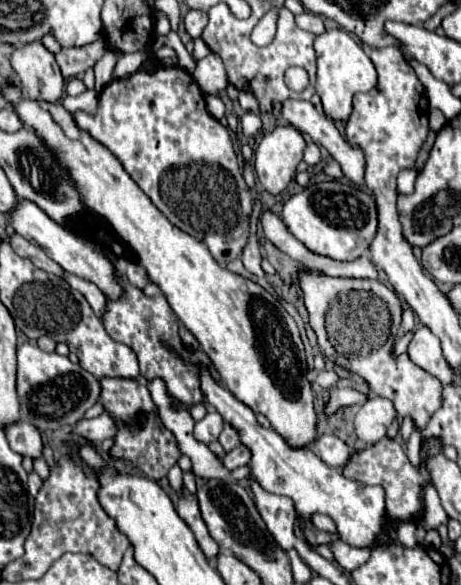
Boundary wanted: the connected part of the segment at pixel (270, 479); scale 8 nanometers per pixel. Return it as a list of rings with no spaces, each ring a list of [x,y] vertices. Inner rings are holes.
[[[198,364],[198,376],[200,376],[200,388],[204,394],[204,400],[210,408],[214,408],[226,424],[230,424],[244,446],[248,446],[252,458],[250,468],[258,484],[272,494],[288,496],[296,504],[296,512],[302,514],[304,520],[310,520],[312,514],[326,514],[334,520],[340,538],[356,548],[376,548],[376,546],[390,546],[400,544],[406,548],[418,548],[424,542],[426,530],[418,520],[388,520],[386,518],[386,494],[382,486],[368,486],[350,478],[344,478],[344,474],[336,468],[330,468],[324,464],[312,450],[290,448],[272,428],[262,428],[256,422],[254,412],[244,406],[240,400],[236,400],[230,390],[226,390],[212,374],[210,368],[204,364]],[[380,536],[386,536],[386,542],[380,542]]]

